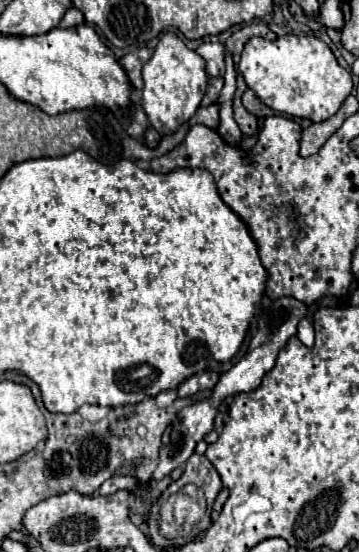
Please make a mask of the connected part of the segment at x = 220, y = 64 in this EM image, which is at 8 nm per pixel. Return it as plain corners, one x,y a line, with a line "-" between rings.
200,44
196,52
206,60
206,70
210,76
224,76
224,46
222,44

